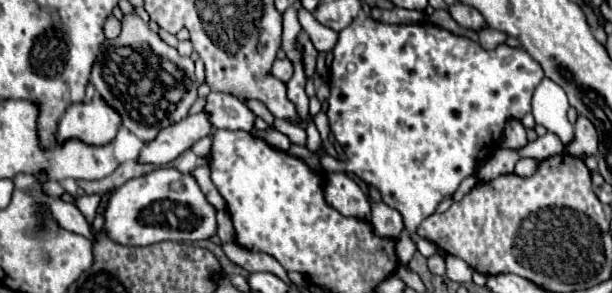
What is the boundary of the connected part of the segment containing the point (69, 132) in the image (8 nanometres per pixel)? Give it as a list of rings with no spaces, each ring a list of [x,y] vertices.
[[[100,95],[90,103],[74,103],[62,115],[58,123],[56,141],[66,143],[68,139],[80,139],[88,145],[106,145],[114,139],[120,129],[118,113],[108,107]]]

